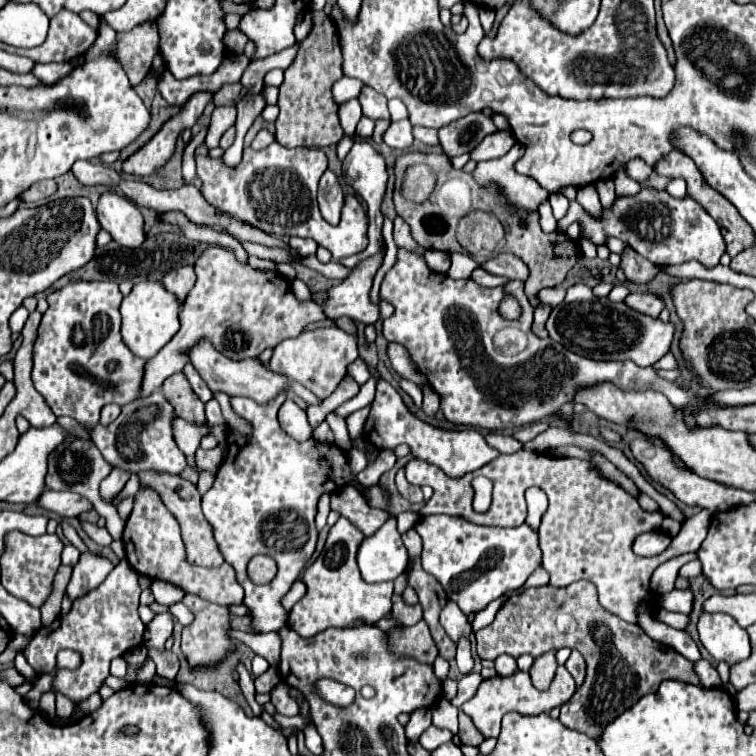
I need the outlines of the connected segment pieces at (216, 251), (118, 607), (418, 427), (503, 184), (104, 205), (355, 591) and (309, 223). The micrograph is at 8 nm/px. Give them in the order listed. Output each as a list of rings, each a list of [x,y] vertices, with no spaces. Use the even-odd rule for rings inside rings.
[[[206,248],[196,262],[196,276],[198,280],[194,290],[190,290],[186,296],[180,312],[180,330],[164,346],[164,350],[148,360],[140,396],[150,396],[164,384],[166,378],[182,372],[182,366],[186,364],[182,350],[188,350],[200,338],[208,338],[222,354],[232,360],[258,358],[266,348],[274,348],[282,340],[302,334],[308,324],[326,320],[322,308],[316,302],[300,302],[294,296],[290,282],[280,272],[254,270],[238,262],[234,252],[226,248]]]
[[[126,558],[120,560],[98,588],[72,602],[68,614],[60,614],[52,626],[40,628],[34,634],[30,644],[24,648],[24,658],[38,674],[56,672],[54,688],[68,696],[72,702],[82,702],[90,694],[98,692],[102,680],[108,678],[108,668],[114,658],[142,646],[146,626],[138,616],[140,592],[142,588],[138,584],[138,572],[126,562]],[[64,648],[72,648],[80,654],[82,664],[76,670],[56,668],[56,654]]]
[[[384,380],[378,382],[376,398],[372,402],[372,410],[364,426],[364,440],[372,442],[380,450],[382,448],[394,450],[400,444],[408,444],[416,458],[436,464],[446,474],[450,474],[450,478],[462,478],[500,456],[496,448],[488,446],[486,438],[478,430],[444,430],[428,422],[422,422],[406,408],[400,394]]]
[[[516,142],[512,146],[512,150],[508,154],[504,154],[502,158],[480,162],[478,166],[482,166],[482,176],[478,172],[474,172],[474,178],[482,186],[486,186],[492,180],[498,182],[502,192],[508,196],[510,204],[514,204],[516,208],[538,210],[540,202],[544,202],[550,194],[532,178],[514,172],[514,162],[518,158],[522,158],[522,154],[524,154],[522,144]]]
[[[108,190],[100,196],[96,212],[102,228],[108,230],[120,246],[138,248],[146,238],[142,214],[128,198]]]
[[[340,518],[328,534],[324,552],[316,558],[312,566],[308,566],[302,574],[302,582],[306,584],[304,598],[288,612],[288,628],[296,630],[302,638],[312,638],[320,634],[320,630],[328,628],[354,628],[356,622],[376,624],[384,618],[392,608],[392,582],[368,584],[362,580],[360,570],[356,566],[356,550],[364,540],[362,532],[352,526],[346,518]]]
[[[272,142],[264,150],[244,148],[242,160],[236,168],[222,164],[222,158],[194,156],[196,170],[202,180],[202,196],[220,214],[228,214],[240,222],[248,222],[254,228],[274,236],[308,236],[314,238],[322,248],[330,250],[334,260],[354,256],[368,246],[368,216],[355,194],[345,197],[340,222],[330,226],[318,208],[316,190],[318,180],[328,168],[326,154],[322,148],[284,148]],[[252,182],[256,182],[256,208],[252,206]]]

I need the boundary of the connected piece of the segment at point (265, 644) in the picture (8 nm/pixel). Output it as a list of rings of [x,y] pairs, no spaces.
[[[232,630],[230,634],[232,634],[236,640],[248,644],[258,656],[266,658],[270,666],[278,666],[278,658],[280,658],[280,638],[278,638],[278,632],[246,634],[246,632]]]

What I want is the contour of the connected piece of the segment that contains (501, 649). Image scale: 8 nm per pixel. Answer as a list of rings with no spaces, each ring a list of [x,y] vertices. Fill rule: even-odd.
[[[588,580],[574,582],[566,588],[554,588],[550,584],[526,588],[520,596],[510,596],[498,610],[496,620],[484,630],[475,632],[475,637],[477,654],[482,660],[494,661],[500,654],[510,654],[514,658],[530,654],[536,658],[548,650],[564,647],[578,650],[588,664],[586,682],[576,690],[574,698],[562,706],[559,719],[568,728],[594,740],[608,722],[638,702],[644,694],[650,694],[650,690],[658,690],[666,678],[678,678],[680,682],[702,686],[694,674],[694,662],[674,650],[658,650],[658,642],[648,638],[640,626],[628,624],[604,610],[598,602],[596,586]]]

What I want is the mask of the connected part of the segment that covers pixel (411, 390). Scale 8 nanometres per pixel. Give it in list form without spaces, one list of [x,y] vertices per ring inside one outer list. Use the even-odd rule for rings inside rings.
[[[400,380],[400,388],[414,400],[414,404],[420,408],[422,406],[422,390],[414,384],[414,382],[410,382],[410,380]]]

